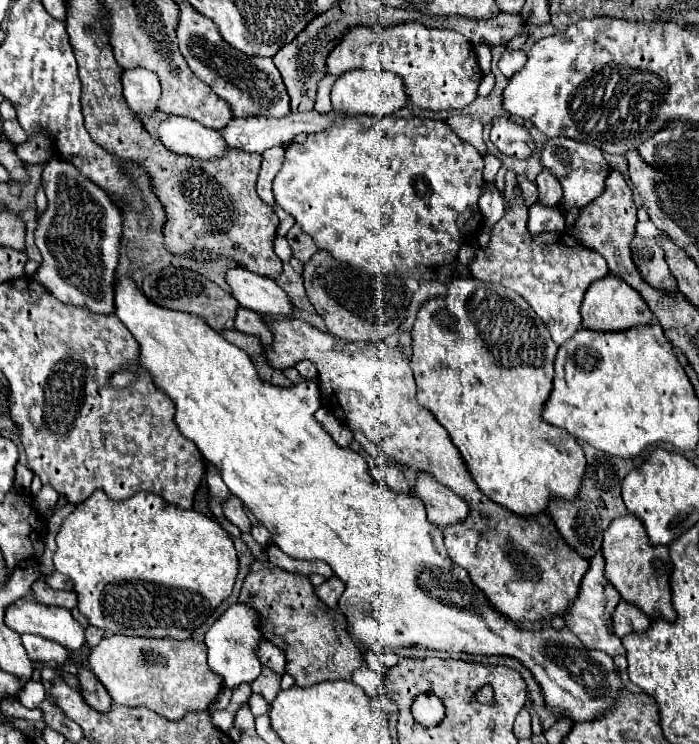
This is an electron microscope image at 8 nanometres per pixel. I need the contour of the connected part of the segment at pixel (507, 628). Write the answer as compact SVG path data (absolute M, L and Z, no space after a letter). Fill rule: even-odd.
M118 276L116 282L114 282L114 314L120 318L120 322L132 332L134 340L138 342L140 346L140 356L138 356L138 368L132 370L132 368L124 368L122 372L116 372L116 376L110 378L110 382L114 384L114 388L122 390L122 388L128 388L130 384L134 384L134 380L138 380L140 376L140 370L142 372L148 372L152 376L152 382L158 390L166 392L166 396L170 396L170 400L174 402L176 406L176 414L174 414L174 424L178 426L180 434L186 436L188 440L192 440L198 450L202 452L202 456L206 458L208 464L212 464L224 484L230 488L230 492L234 496L238 496L244 506L276 536L274 542L276 546L286 552L288 556L292 558L298 558L298 560L322 560L326 562L334 576L338 576L344 584L346 584L346 590L344 594L340 596L340 610L346 614L348 618L348 624L350 624L350 630L352 634L356 636L358 644L360 646L370 646L374 640L382 640L388 648L400 648L400 646L420 646L420 648L436 648L436 650L446 650L446 652L468 652L468 654L506 654L506 656L514 656L518 658L526 668L530 668L530 672L534 674L534 678L538 680L542 692L544 692L544 700L550 708L554 708L558 714L566 714L570 716L574 722L580 722L580 720L592 720L596 716L600 716L606 708L612 706L612 700L616 696L616 690L624 690L618 674L616 674L616 668L614 668L614 662L610 656L606 656L604 652L598 652L598 650L588 650L582 646L582 642L568 630L554 630L550 626L544 626L542 630L526 630L526 628L518 628L516 624L508 622L504 616L500 616L486 600L486 596L482 592L478 592L478 588L472 584L472 580L468 576L458 576L458 570L456 566L450 562L448 554L446 554L446 548L444 548L444 540L442 540L442 534L440 534L440 528L430 524L426 520L426 510L424 510L424 504L412 494L412 496L406 496L406 494L394 494L386 484L380 484L378 480L372 478L372 474L368 472L368 464L366 460L356 454L354 450L350 448L340 448L324 430L322 426L314 420L314 412L320 408L320 392L318 392L318 386L314 382L300 382L292 388L278 388L278 386L272 386L268 384L266 380L262 380L252 364L252 360L248 358L248 354L244 350L240 350L238 346L230 344L228 340L224 340L218 332L214 332L214 328L210 328L204 320L198 320L198 316L186 316L184 312L170 312L168 308L158 308L158 304L154 304L152 300L146 300L144 292L140 292L140 288L136 286L134 278L132 276Z

